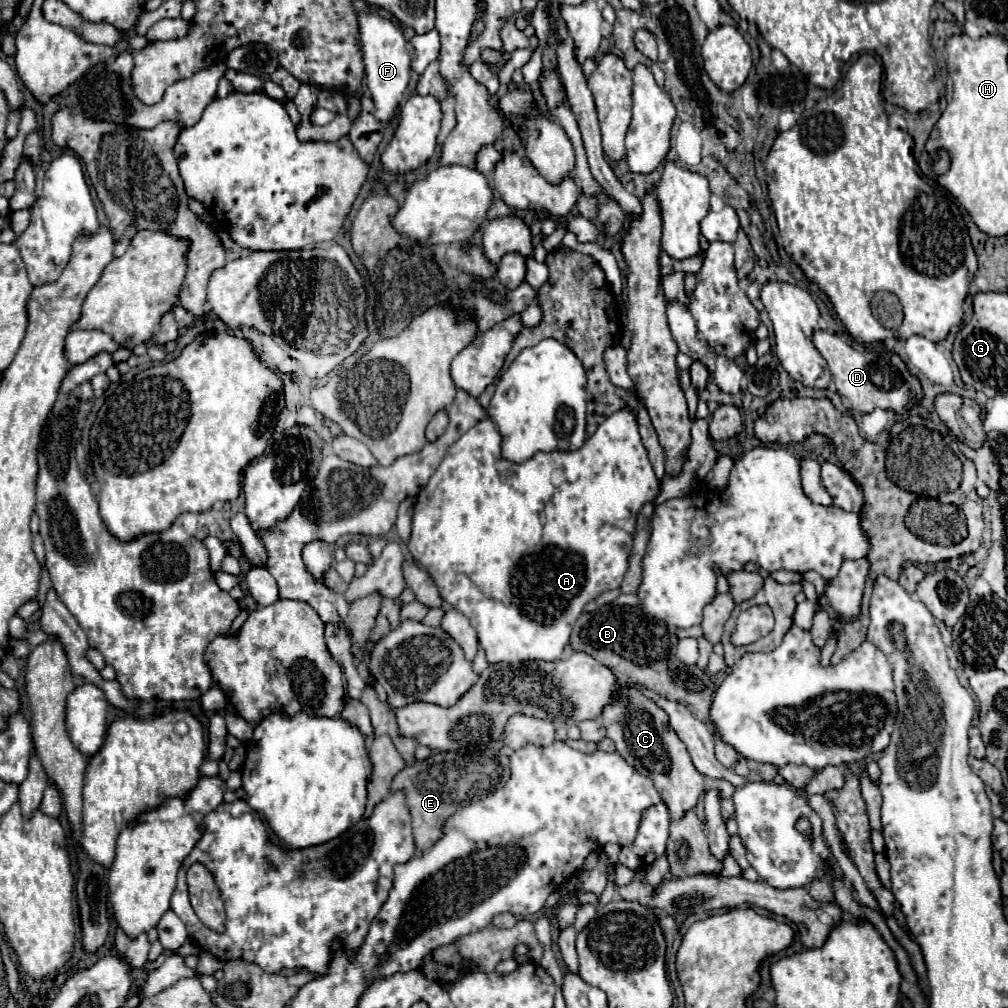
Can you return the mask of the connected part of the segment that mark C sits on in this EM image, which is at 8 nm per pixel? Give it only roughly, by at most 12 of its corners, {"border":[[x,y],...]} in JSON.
{"border":[[624,689],[600,723],[618,753],[656,783],[674,821],[705,777],[668,717]]}

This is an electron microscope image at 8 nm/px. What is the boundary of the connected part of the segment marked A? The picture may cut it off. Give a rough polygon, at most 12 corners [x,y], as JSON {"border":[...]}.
{"border":[[630,409],[500,457],[490,417],[408,551],[488,663],[556,661],[658,479]]}

